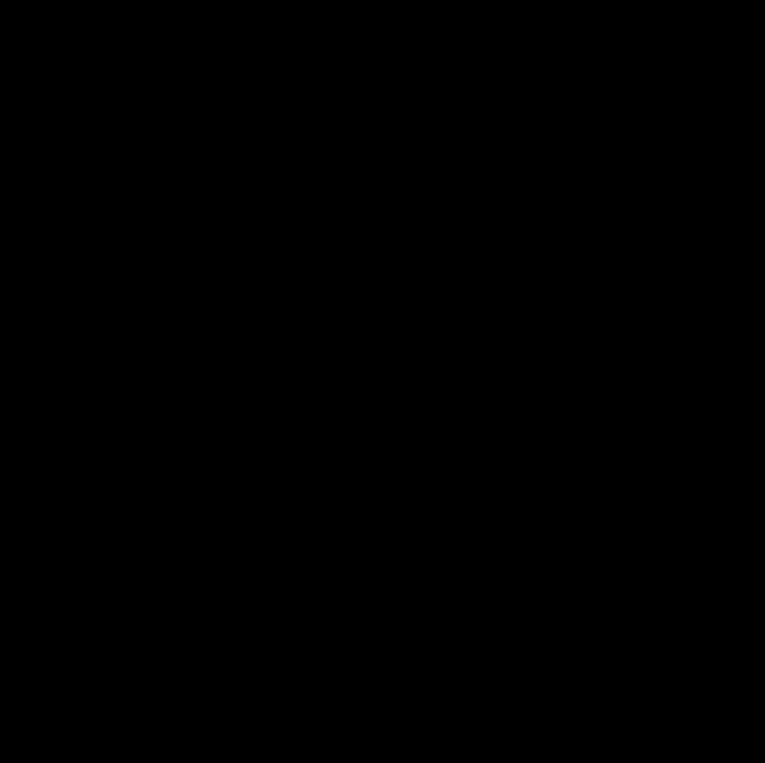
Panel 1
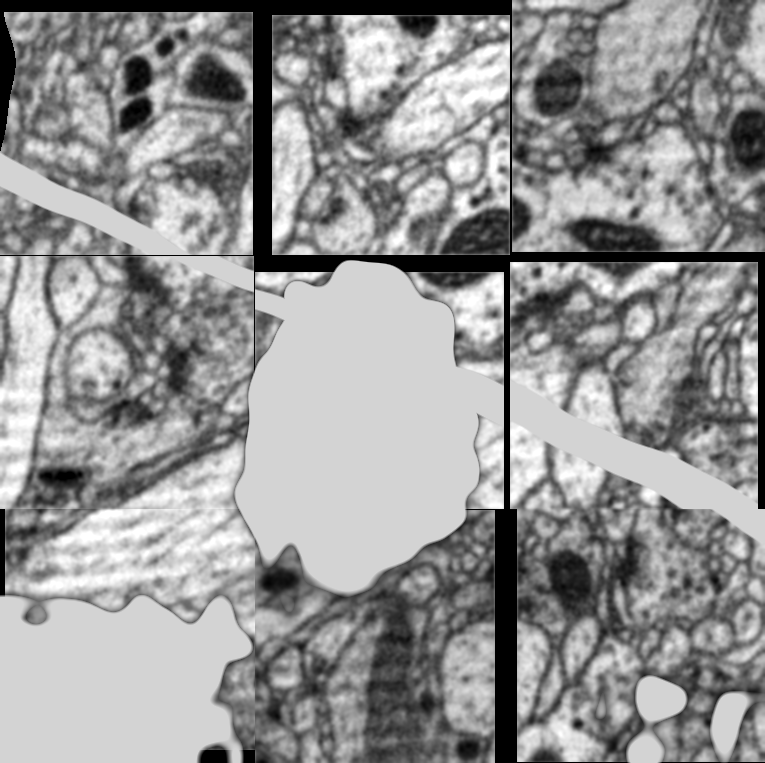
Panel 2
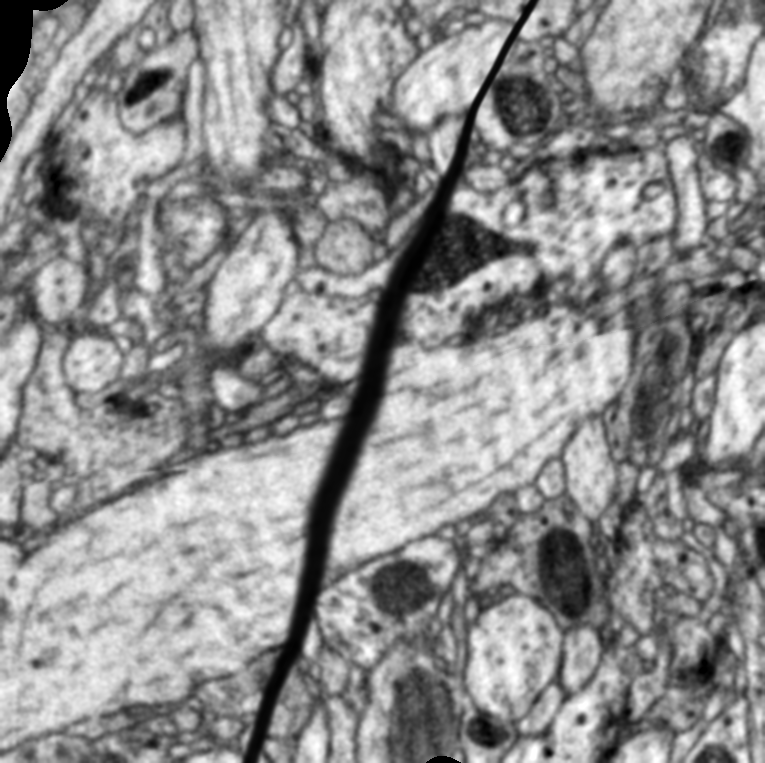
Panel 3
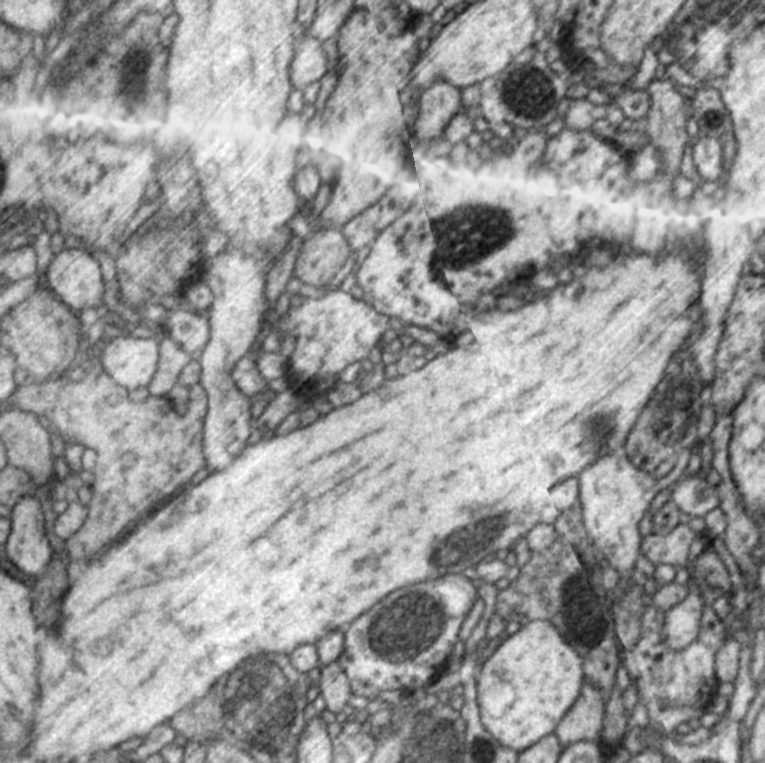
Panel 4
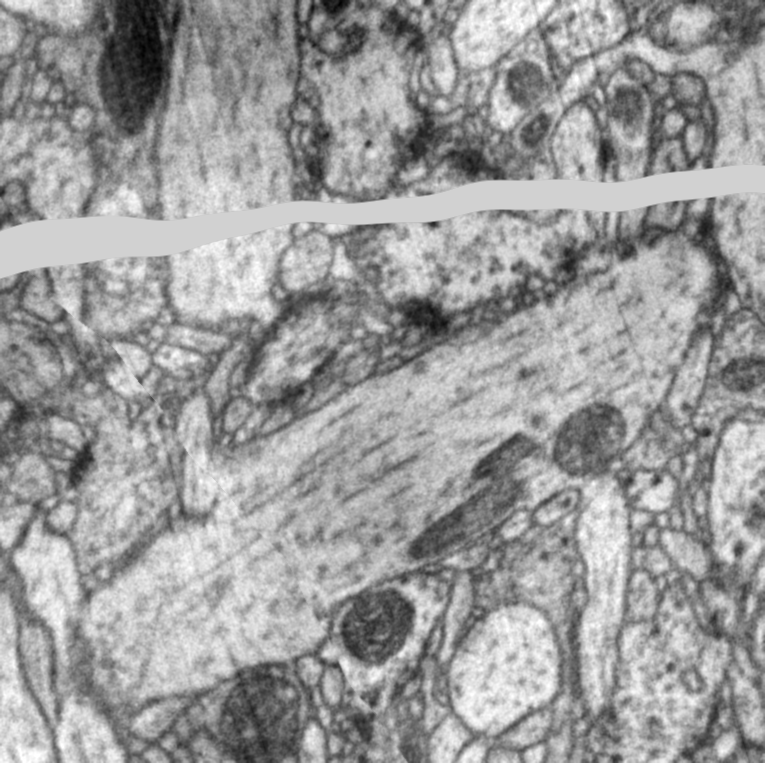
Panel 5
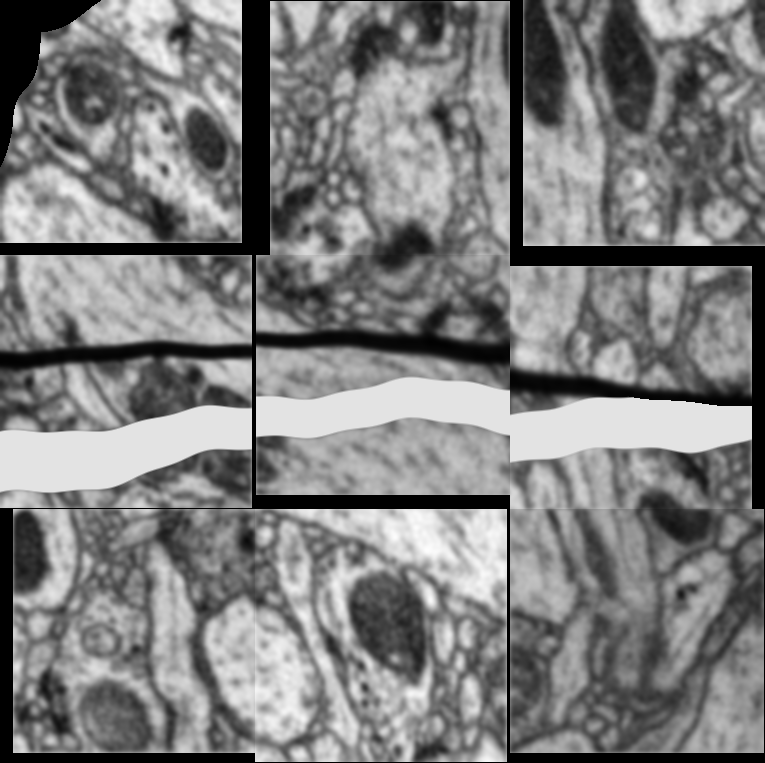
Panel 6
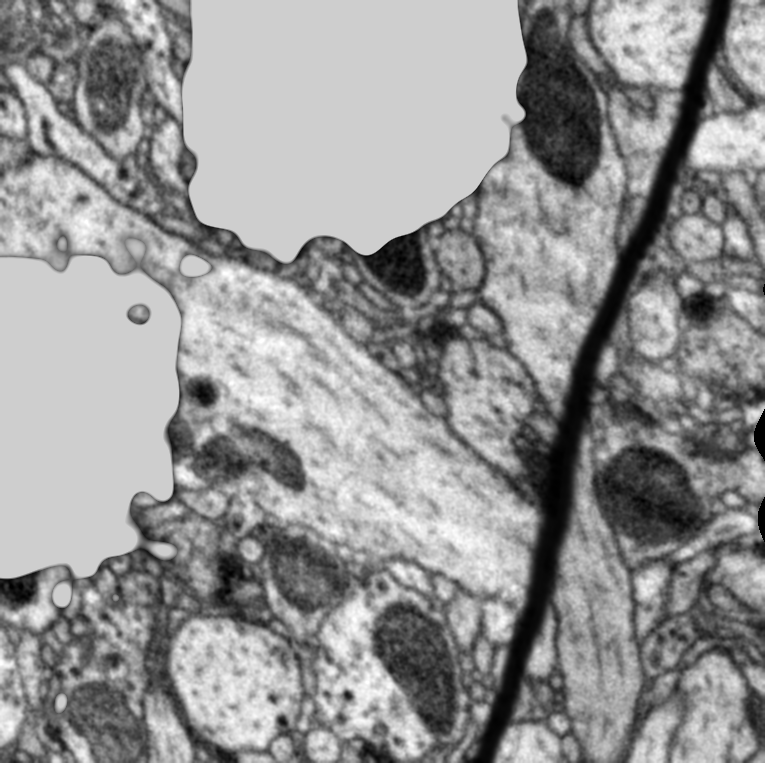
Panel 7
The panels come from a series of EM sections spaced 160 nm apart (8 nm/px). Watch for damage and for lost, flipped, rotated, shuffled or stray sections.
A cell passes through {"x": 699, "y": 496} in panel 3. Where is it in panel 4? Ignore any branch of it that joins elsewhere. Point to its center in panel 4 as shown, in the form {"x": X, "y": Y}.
{"x": 693, "y": 495}

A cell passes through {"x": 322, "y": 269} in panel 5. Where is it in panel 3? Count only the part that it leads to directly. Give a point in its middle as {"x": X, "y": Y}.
{"x": 349, "y": 246}

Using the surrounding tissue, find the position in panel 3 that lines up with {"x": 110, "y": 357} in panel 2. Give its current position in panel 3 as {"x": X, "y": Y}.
{"x": 97, "y": 360}

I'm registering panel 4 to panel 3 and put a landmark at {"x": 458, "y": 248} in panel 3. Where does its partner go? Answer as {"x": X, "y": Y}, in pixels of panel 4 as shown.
{"x": 495, "y": 230}

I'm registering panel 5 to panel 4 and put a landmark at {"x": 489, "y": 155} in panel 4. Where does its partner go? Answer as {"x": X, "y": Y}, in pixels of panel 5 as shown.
{"x": 494, "y": 145}

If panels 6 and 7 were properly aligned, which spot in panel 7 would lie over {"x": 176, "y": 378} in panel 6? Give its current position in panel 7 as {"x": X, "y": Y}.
{"x": 186, "y": 411}

